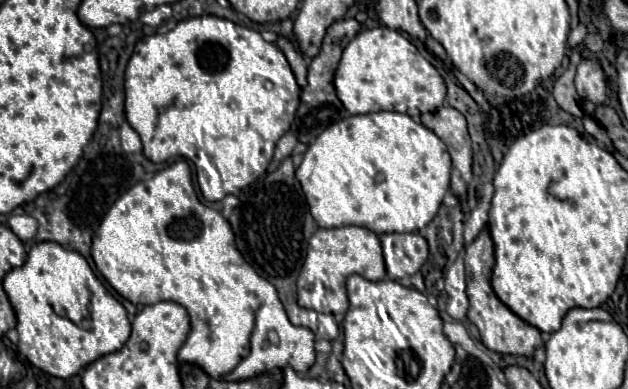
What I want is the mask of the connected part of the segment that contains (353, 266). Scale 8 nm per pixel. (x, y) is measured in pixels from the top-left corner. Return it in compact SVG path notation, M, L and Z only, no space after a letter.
M338 227L338 229L318 229L310 237L308 255L298 275L298 303L300 307L314 309L318 313L346 313L348 295L346 279L358 273L370 281L386 279L386 267L382 257L382 247L370 229L364 227Z

